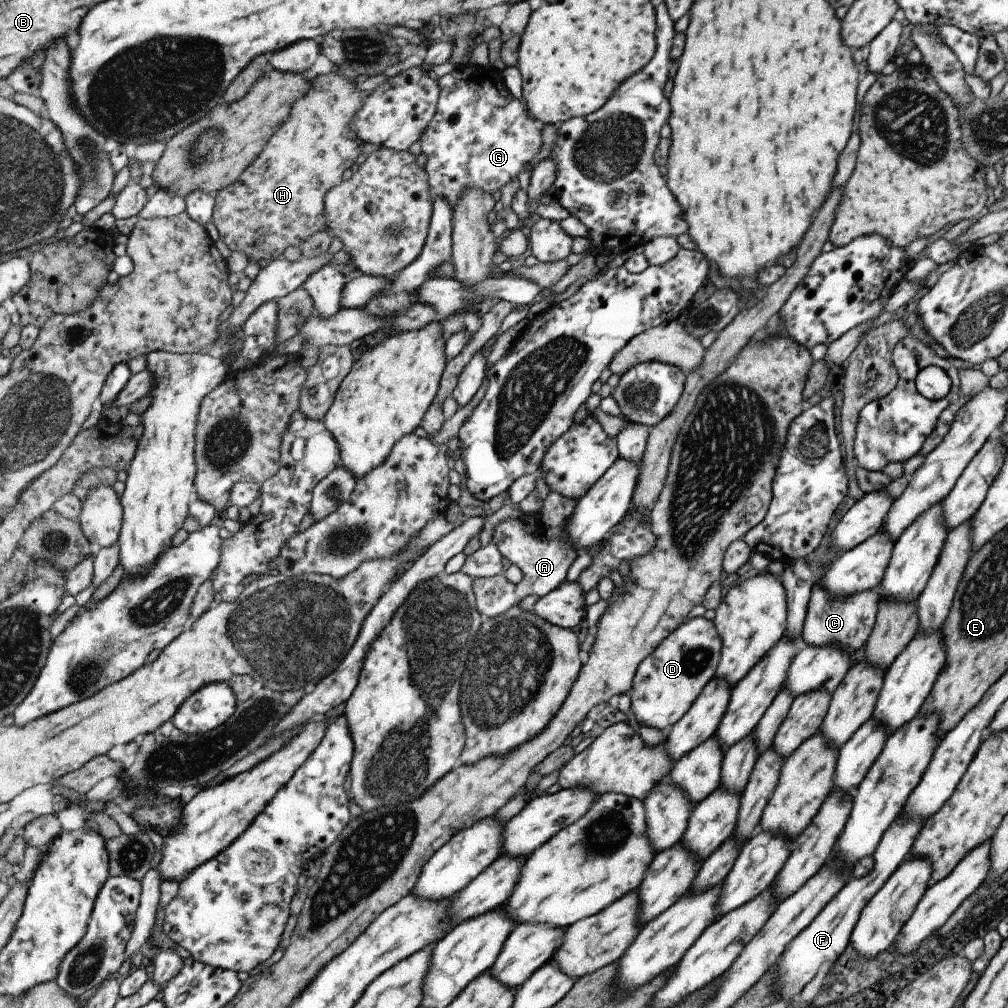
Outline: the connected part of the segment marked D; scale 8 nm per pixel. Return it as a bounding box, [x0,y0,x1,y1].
[630,617,720,733]

